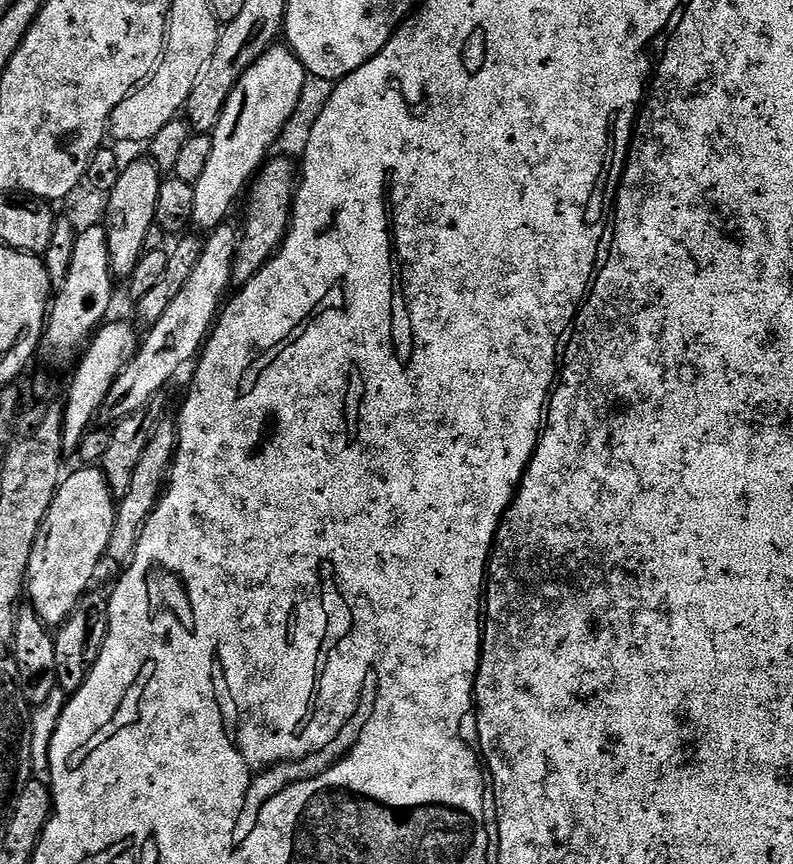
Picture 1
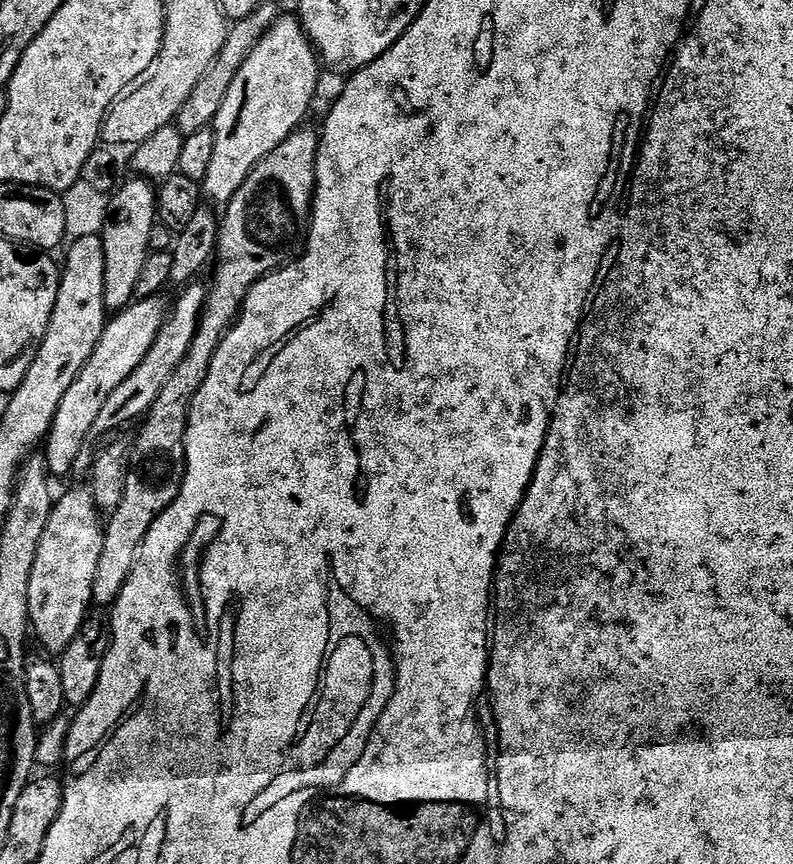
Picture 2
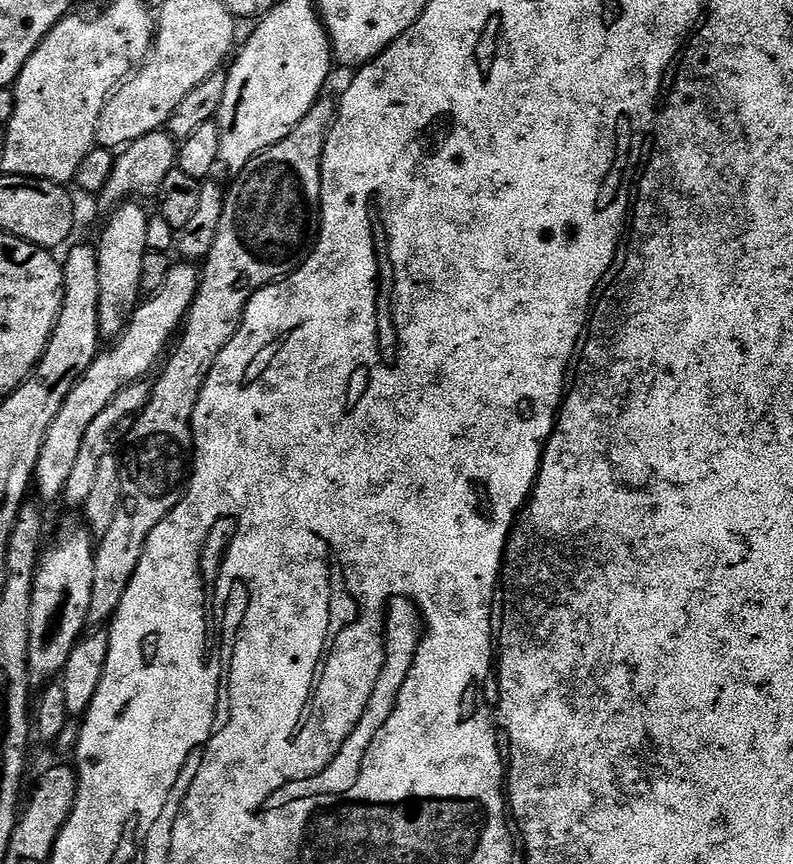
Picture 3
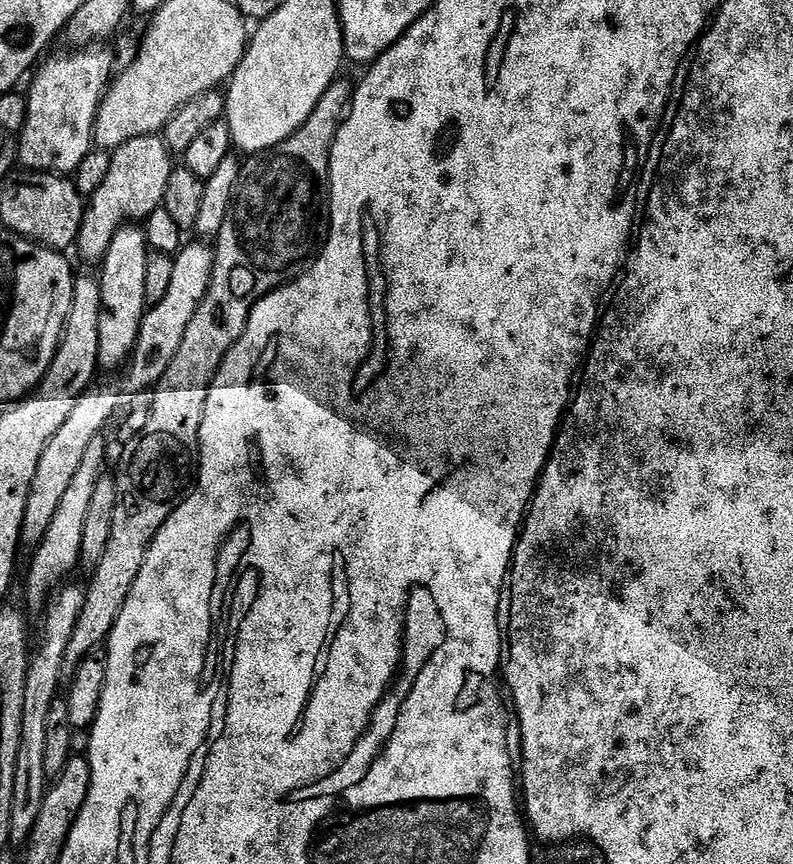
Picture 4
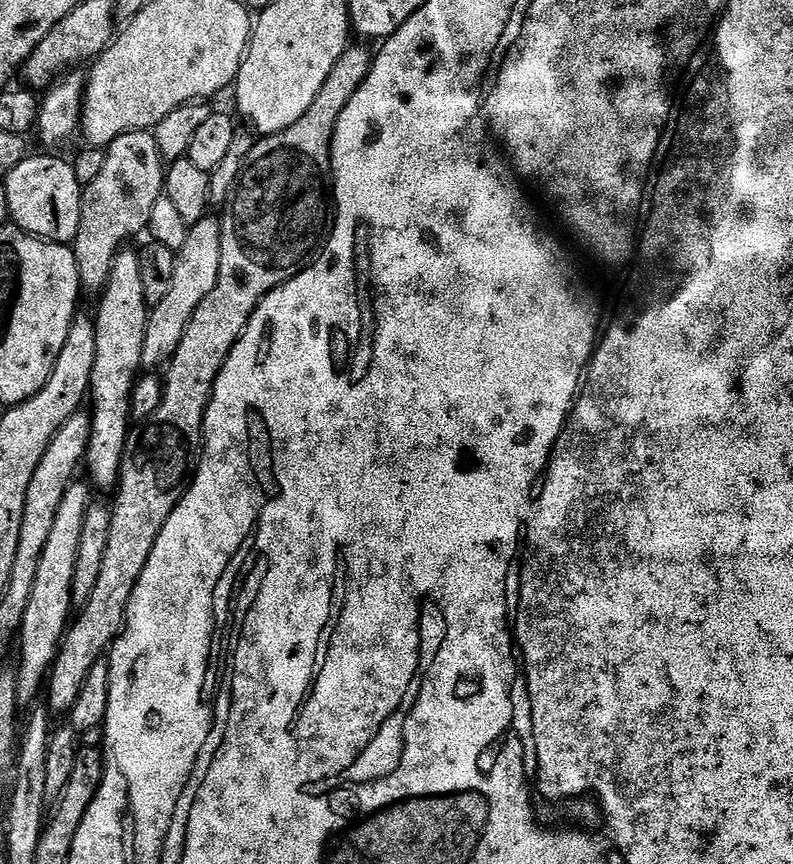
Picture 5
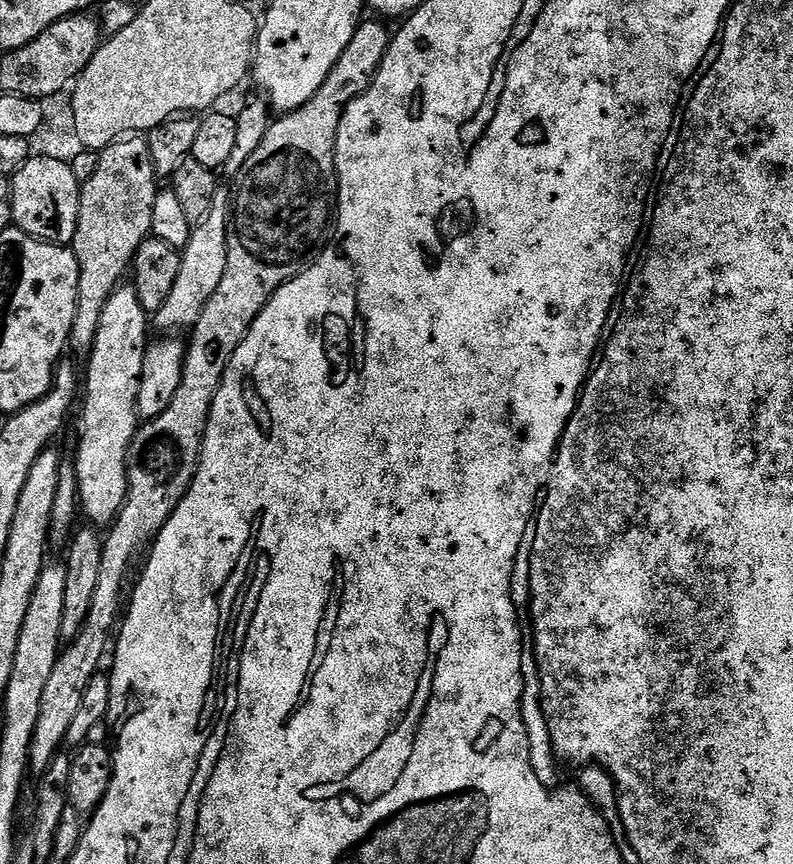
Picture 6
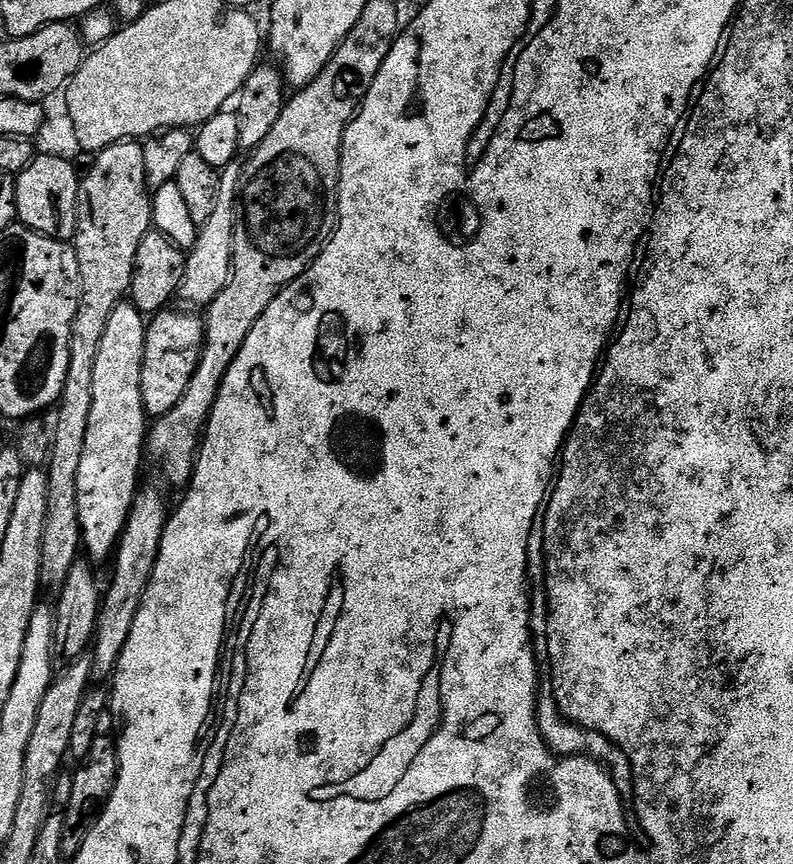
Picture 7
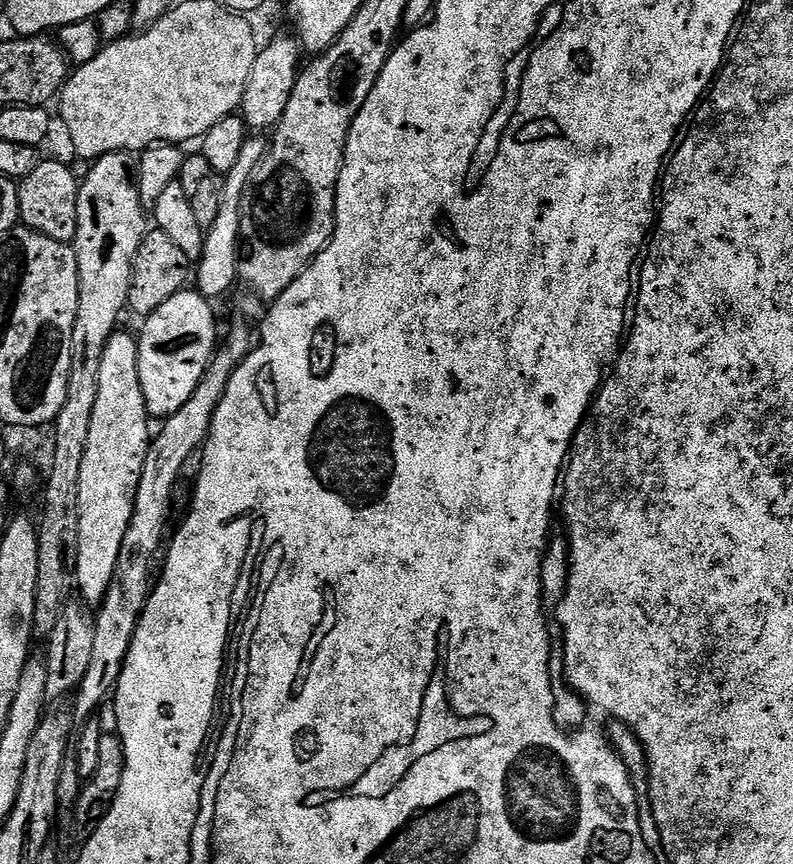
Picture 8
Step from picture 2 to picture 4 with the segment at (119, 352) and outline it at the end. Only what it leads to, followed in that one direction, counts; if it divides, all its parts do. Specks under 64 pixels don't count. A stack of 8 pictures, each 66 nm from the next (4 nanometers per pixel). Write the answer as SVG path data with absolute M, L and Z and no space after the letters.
M185 243L180 251L175 253L174 274L170 274L170 286L164 297L145 311L137 332L136 344L130 359L119 373L121 376L109 384L97 383L89 387L87 392L77 396L74 406L66 414L66 420L46 442L46 450L42 450L42 458L38 458L38 470L34 470L34 482L30 482L30 494L26 498L26 514L20 531L21 541L25 545L39 544L46 534L62 497L70 487L74 473L82 463L82 454L86 454L86 446L90 446L90 442L97 439L99 432L96 431L119 406L120 396L128 396L131 392L147 393L155 388L162 374L166 374L166 366L170 366L174 354L178 354L178 346L182 346L182 334L186 334L186 326L190 326L190 318L194 318L194 310L198 310L212 277L213 249L204 245L207 243L196 243L200 244Z

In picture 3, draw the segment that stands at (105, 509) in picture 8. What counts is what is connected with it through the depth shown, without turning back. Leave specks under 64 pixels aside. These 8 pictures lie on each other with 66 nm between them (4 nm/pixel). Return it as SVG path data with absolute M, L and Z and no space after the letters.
M125 202L111 209L112 217L104 224L104 233L100 236L100 244L95 245L96 257L98 258L98 326L101 337L105 341L115 341L124 333L125 326L130 318L136 313L136 305L141 303L142 293L142 258L150 250L146 242L146 226L150 215L149 209L143 208L140 202Z

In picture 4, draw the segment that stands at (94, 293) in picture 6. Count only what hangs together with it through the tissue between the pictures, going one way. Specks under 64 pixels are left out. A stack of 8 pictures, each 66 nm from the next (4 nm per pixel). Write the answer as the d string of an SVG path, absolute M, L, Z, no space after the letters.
M160 134L130 138L130 142L111 153L111 158L110 170L102 186L87 197L82 226L74 245L81 258L89 260L93 266L103 261L114 234L118 234L120 228L129 222L143 222L150 213L162 207L166 182L174 167L173 153L168 151Z

